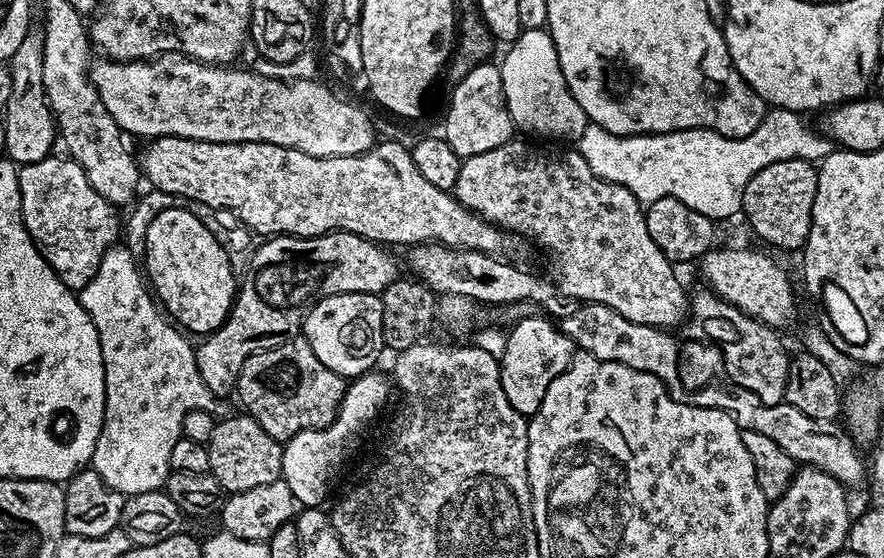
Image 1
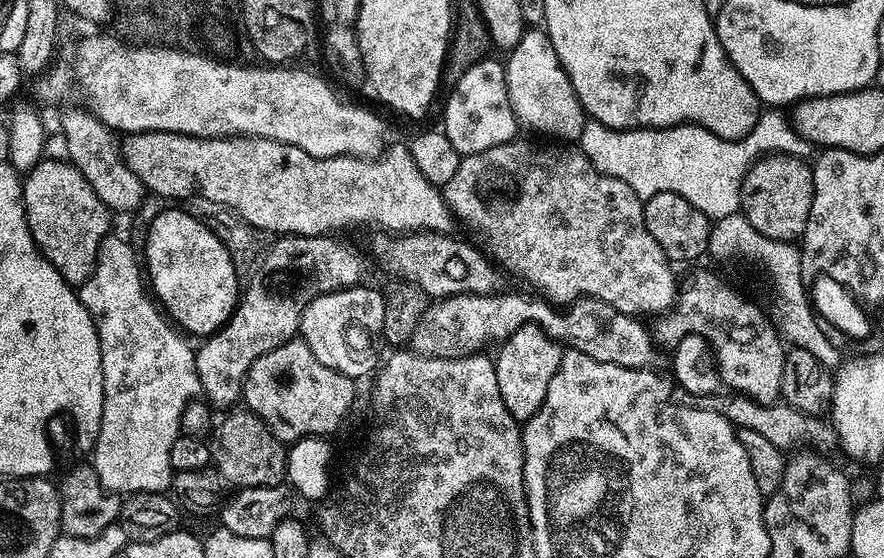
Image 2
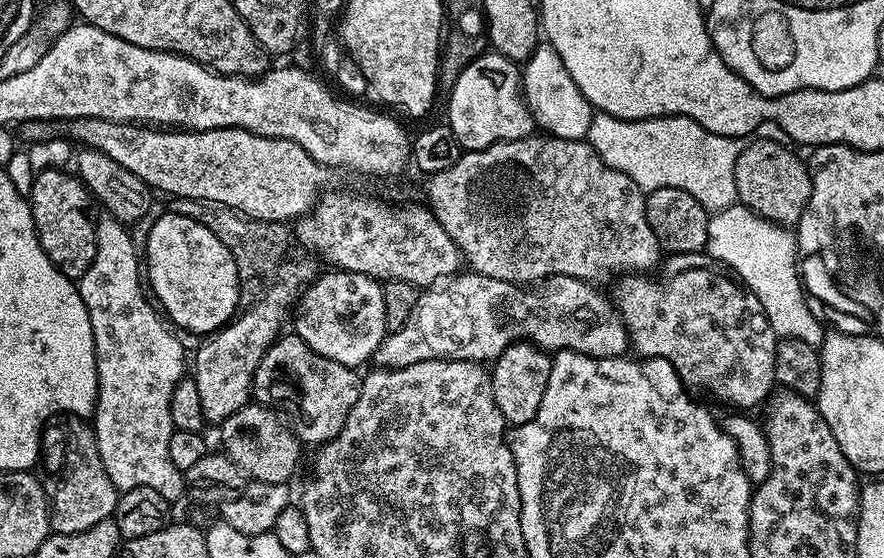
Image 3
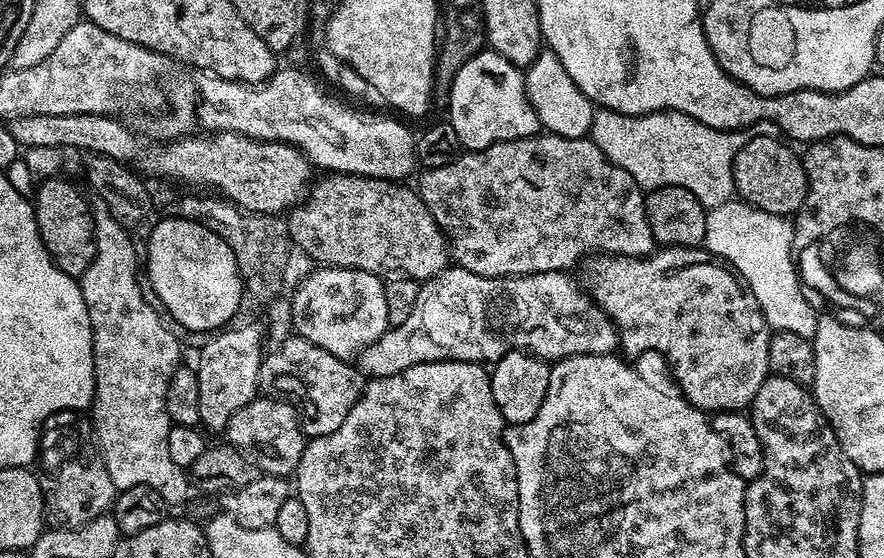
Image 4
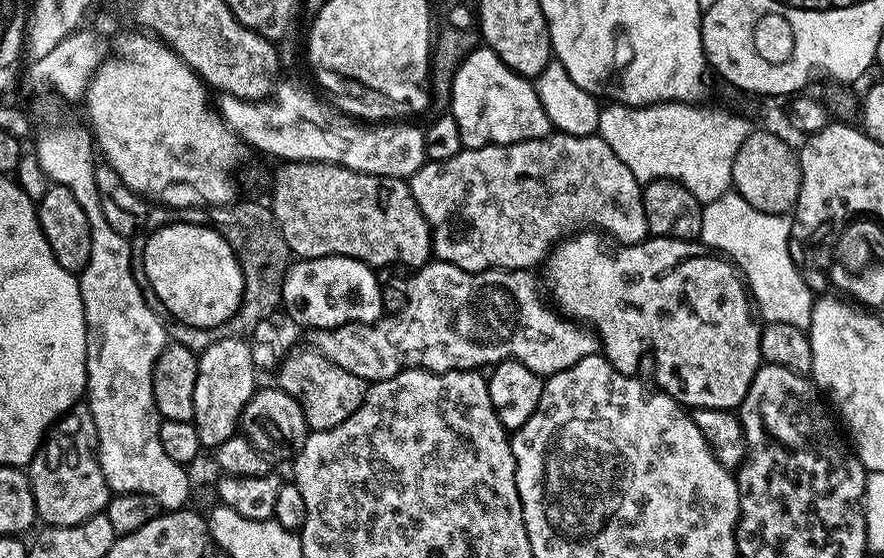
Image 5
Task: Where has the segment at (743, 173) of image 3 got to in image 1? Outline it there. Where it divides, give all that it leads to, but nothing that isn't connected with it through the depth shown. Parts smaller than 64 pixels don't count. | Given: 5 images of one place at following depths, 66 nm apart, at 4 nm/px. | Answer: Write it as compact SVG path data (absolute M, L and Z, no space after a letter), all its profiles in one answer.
M787 160L774 162L754 178L746 186L742 194L743 215L748 215L748 224L756 231L760 240L773 244L776 248L803 249L804 241L810 234L812 221L812 193L818 190L818 178L814 168L807 160Z

